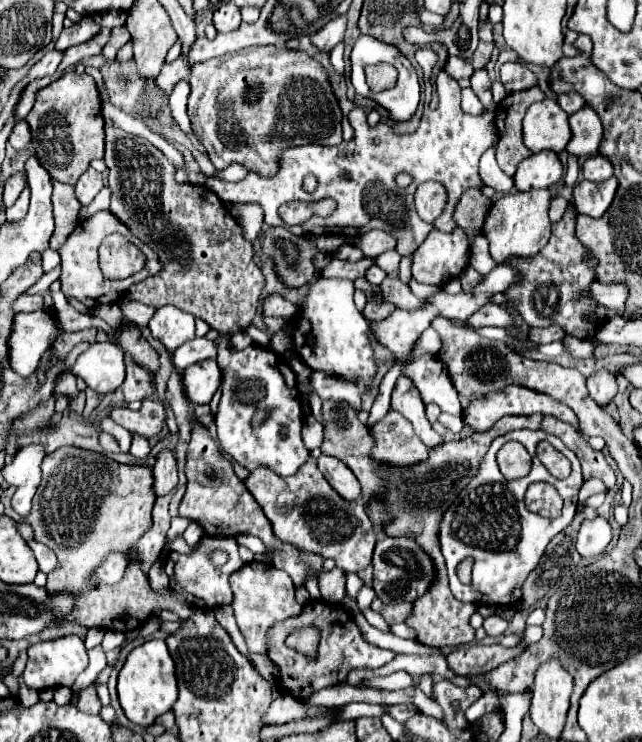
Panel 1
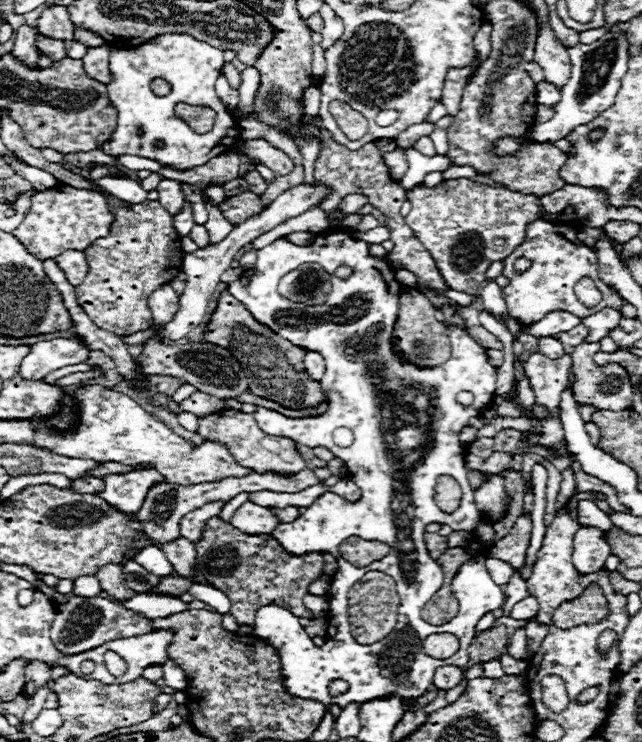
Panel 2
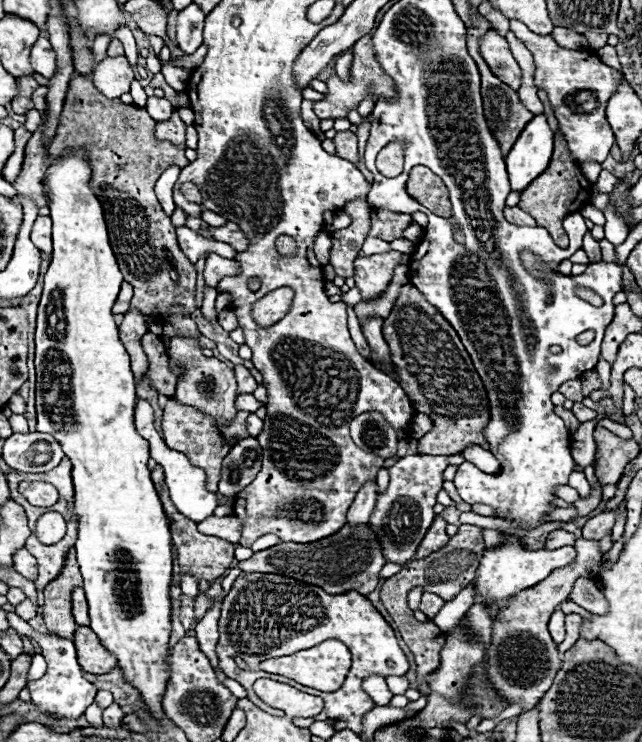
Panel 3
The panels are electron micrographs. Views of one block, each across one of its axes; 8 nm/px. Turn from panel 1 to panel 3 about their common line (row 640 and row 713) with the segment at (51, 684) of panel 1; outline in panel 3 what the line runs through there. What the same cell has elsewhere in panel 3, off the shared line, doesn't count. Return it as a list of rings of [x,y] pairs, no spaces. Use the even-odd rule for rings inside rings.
[[[14,612],[6,614],[9,626],[14,628],[18,635],[29,636],[34,642],[40,644],[42,648],[42,656],[46,658],[46,674],[40,680],[34,680],[28,684],[28,690],[32,694],[32,702],[36,704],[36,708],[44,714],[52,714],[56,718],[80,718],[84,714],[84,710],[92,704],[94,696],[96,696],[96,686],[92,682],[88,682],[86,678],[82,678],[82,668],[76,662],[76,648],[74,642],[68,638],[60,638],[54,634],[40,634],[34,630],[28,622],[20,618]]]

